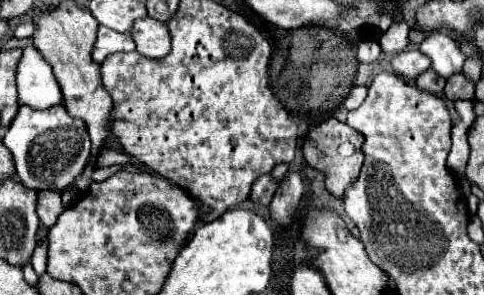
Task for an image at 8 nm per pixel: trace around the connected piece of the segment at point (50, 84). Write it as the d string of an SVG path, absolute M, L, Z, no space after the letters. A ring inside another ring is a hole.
M36 47L24 49L16 71L16 83L20 105L48 109L62 103L62 93L54 79L52 67L46 63L40 51L36 51Z

